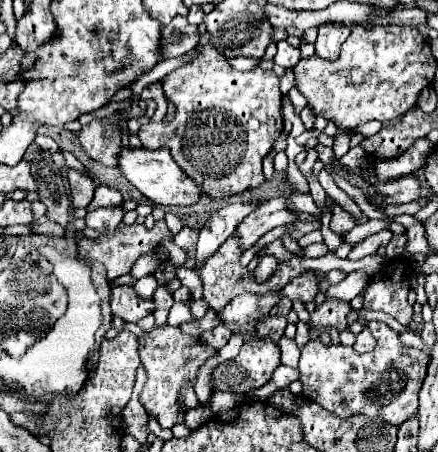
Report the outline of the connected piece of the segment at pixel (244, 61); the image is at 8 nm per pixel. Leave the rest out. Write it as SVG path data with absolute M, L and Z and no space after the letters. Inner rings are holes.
M240 58L240 60L228 60L232 64L232 68L240 70L240 72L250 72L254 68L258 68L258 60L250 60L250 58Z

